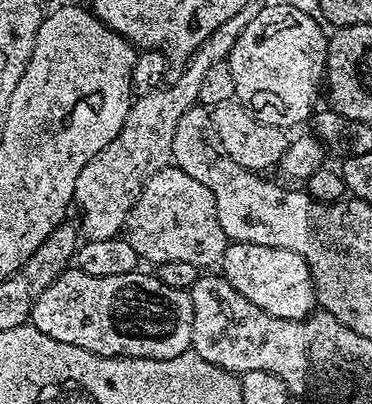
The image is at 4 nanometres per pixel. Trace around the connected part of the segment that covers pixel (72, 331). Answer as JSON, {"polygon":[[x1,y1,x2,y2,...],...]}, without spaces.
{"polygon":[[68,269,31,308,30,326,53,341,77,345,106,359,168,359,191,350,193,301,187,291,169,288,142,270,121,277,93,277]]}

